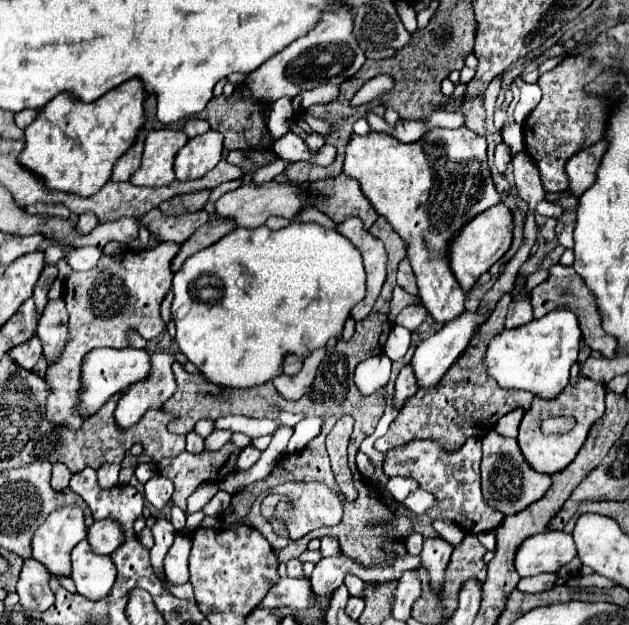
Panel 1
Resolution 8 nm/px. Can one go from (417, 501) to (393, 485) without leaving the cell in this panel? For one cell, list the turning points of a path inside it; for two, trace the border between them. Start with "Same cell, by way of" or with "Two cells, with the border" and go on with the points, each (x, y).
Two cells, with the border (402, 505), (404, 503), (404, 500), (407, 500), (407, 497), (412, 492), (418, 490), (419, 487)

